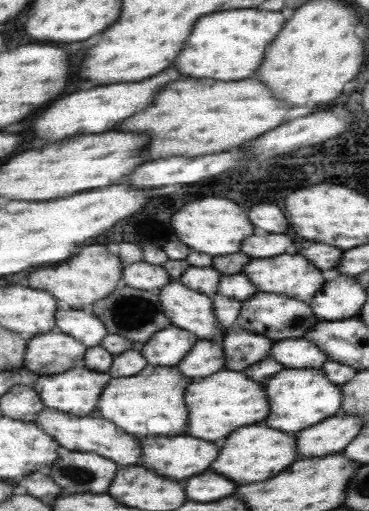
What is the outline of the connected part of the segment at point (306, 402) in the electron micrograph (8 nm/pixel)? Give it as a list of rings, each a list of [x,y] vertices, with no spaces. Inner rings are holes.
[[[283,369],[265,383],[265,389],[269,389],[269,401],[273,401],[273,417],[265,423],[273,425],[273,429],[285,429],[285,433],[317,425],[341,413],[344,405],[344,391],[321,369]]]

